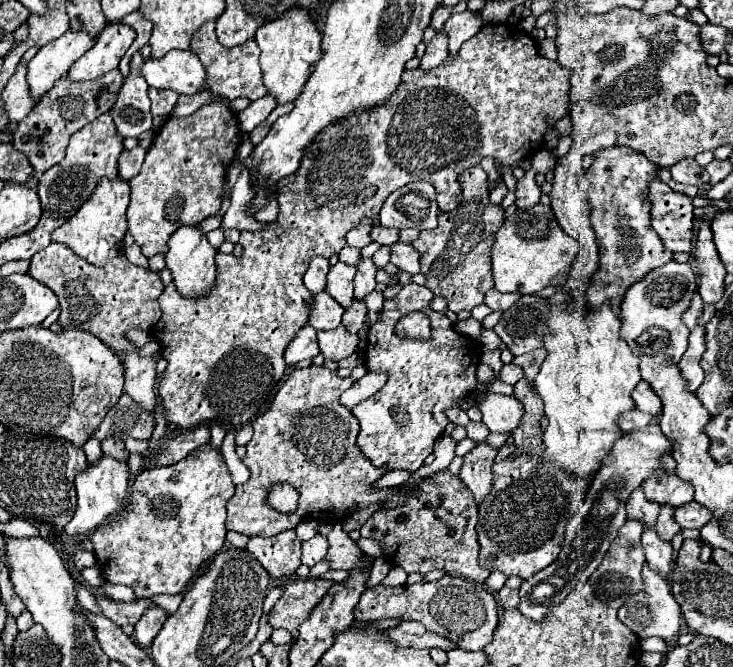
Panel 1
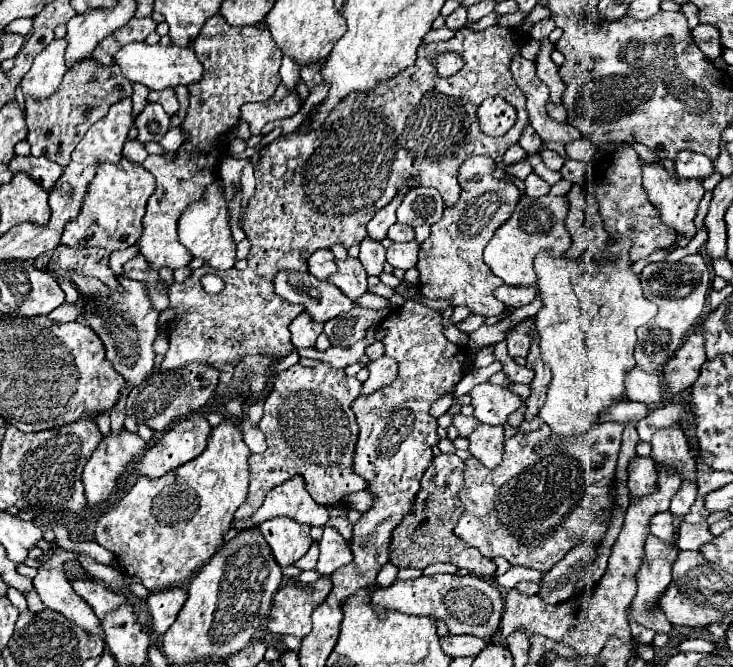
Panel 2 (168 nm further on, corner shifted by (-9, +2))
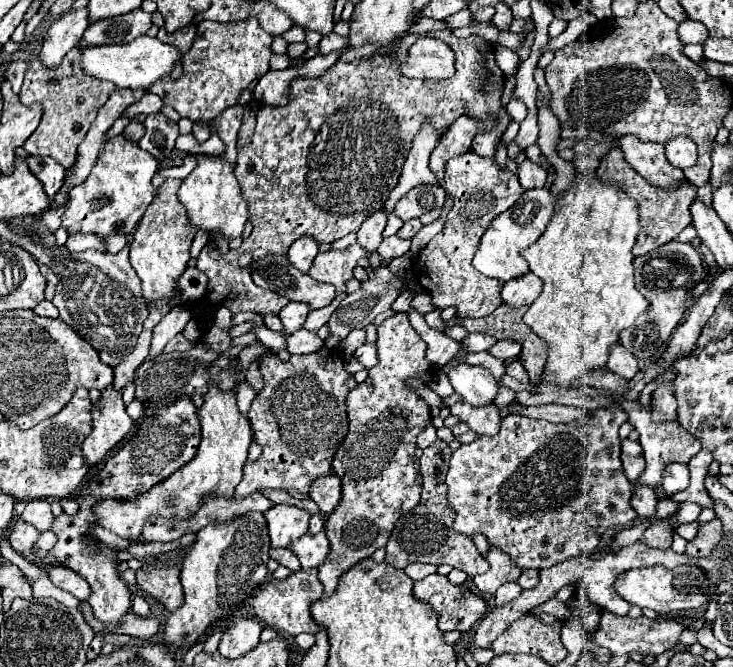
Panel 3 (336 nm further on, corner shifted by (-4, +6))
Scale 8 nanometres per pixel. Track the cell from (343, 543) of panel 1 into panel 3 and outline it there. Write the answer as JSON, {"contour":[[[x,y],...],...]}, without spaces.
{"contour":[[[321,530],[319,534],[309,534],[307,532],[297,542],[293,542],[289,548],[299,556],[301,568],[309,570],[309,568],[319,568],[327,560],[331,544],[327,542],[327,536]]]}

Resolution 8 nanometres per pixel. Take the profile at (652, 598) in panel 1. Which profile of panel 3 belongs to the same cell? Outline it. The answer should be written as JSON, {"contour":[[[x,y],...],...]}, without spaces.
{"contour":[[[653,522],[645,530],[641,542],[649,548],[659,548],[659,550],[671,548],[671,528],[669,528],[669,524],[667,522]]]}

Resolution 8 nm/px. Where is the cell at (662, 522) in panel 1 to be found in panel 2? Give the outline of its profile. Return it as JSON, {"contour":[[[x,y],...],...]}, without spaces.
{"contour":[[[684,478],[682,484],[680,484],[680,488],[678,488],[678,492],[670,500],[670,512],[672,512],[672,516],[676,520],[684,518],[684,514],[688,514],[690,506],[694,504],[694,500],[696,500],[696,482]]]}

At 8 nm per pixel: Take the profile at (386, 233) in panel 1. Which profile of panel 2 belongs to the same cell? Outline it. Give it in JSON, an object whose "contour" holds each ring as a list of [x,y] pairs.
{"contour":[[[396,222],[396,224],[388,230],[388,238],[390,238],[392,242],[410,242],[410,240],[414,240],[414,228]]]}

